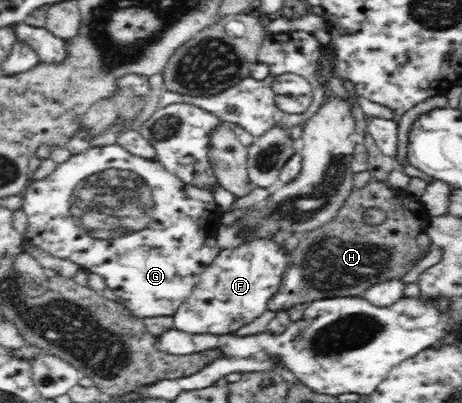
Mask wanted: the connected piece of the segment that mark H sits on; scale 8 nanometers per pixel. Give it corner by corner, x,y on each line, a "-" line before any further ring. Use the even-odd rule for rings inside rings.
371,177
365,188
354,188
333,219
298,235
299,243
289,252
290,259
280,282
281,288
266,308
276,312
322,297
361,297
374,284
403,277
423,258
423,254
429,252
429,248
420,248
417,241
428,221
428,212
409,192
393,190
388,182
-
367,208
383,210
386,220
380,225
367,225
362,219

